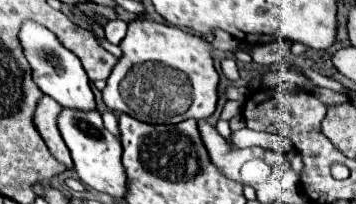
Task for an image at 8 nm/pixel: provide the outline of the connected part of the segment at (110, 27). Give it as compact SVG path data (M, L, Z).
M109 21L105 25L105 39L113 45L119 45L121 39L125 37L125 31L127 31L127 23L125 21Z

